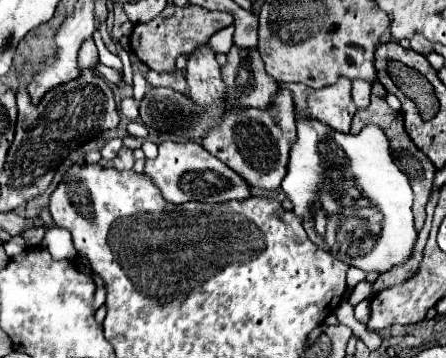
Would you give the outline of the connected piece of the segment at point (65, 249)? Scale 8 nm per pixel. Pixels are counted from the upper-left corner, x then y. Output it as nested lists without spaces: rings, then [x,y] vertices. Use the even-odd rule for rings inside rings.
[[[51,227],[47,235],[43,237],[42,247],[45,247],[55,259],[73,259],[75,249],[73,249],[72,236],[69,231]]]

